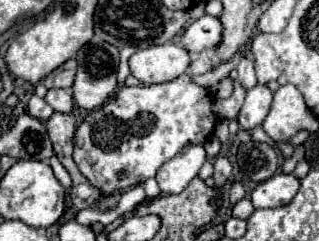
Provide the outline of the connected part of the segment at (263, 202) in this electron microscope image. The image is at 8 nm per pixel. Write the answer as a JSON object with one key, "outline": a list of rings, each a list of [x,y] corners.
{"outline":[[[274,174],[266,182],[260,182],[252,190],[254,208],[278,208],[288,204],[296,190],[300,188],[300,180],[292,174]]]}

